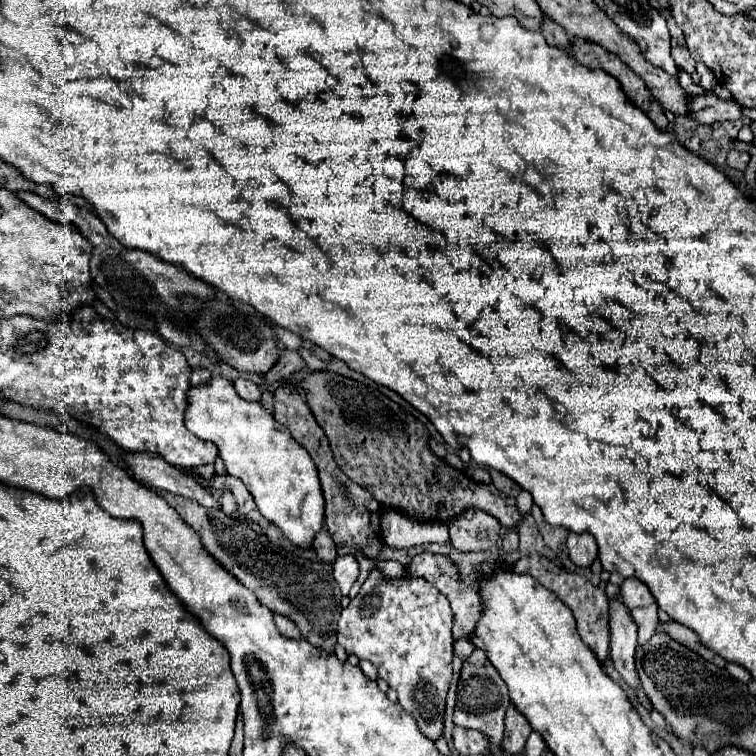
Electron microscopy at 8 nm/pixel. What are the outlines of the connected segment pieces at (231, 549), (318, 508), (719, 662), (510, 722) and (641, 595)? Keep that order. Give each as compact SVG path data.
M148 486L180 514L180 518L194 528L206 552L228 570L242 586L252 590L260 604L270 608L276 614L284 614L294 620L310 644L320 646L324 650L334 650L336 644L336 626L340 618L340 600L342 594L332 576L332 566L326 562L318 562L314 558L296 556L288 552L282 544L276 544L268 536L254 534L246 524L232 520L222 510L198 506L198 502L158 490Z
M212 376L208 384L190 386L186 404L186 428L200 440L216 444L226 472L244 482L260 514L274 522L294 544L310 544L324 524L324 496L310 454L294 442L290 430L278 424L262 404L240 398L232 380L222 376Z
M660 622L660 624L658 624L658 630L666 630L666 634L670 634L674 640L678 640L678 642L682 642L684 646L692 648L694 652L698 652L698 654L704 656L706 660L714 662L716 666L726 666L726 660L724 660L720 654L714 654L714 650L710 650L708 646L704 646L694 630L682 626L682 624L678 624L678 622L668 622L668 624L662 624L662 622Z
M510 706L506 710L506 730L504 730L504 740L502 740L502 750L506 754L522 752L530 732L532 732L532 728L530 728L528 720L514 706Z
M636 578L624 580L624 584L620 586L620 596L630 610L640 608L640 606L650 606L654 602L654 596L650 594L648 586Z

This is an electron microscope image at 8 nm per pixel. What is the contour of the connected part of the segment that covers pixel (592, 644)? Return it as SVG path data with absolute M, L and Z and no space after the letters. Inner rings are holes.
M528 554L528 556L520 558L512 566L512 570L518 572L518 574L530 574L542 586L546 586L550 592L558 594L558 598L566 606L570 606L570 610L574 612L574 618L576 618L576 624L578 624L578 634L582 636L584 644L590 650L596 652L596 656L600 658L600 662L604 662L604 658L608 656L608 640L610 640L610 628L608 628L608 598L606 598L604 590L592 586L592 582L588 582L580 574L566 572L564 568L560 568L558 564L554 564L552 560L548 560L546 556L540 556L540 554Z

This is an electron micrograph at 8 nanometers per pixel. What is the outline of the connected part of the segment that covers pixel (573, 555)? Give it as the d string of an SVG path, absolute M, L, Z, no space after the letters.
M584 532L584 534L568 534L568 552L570 552L570 560L580 566L580 568L588 568L596 556L598 556L598 546L594 542L594 536Z

